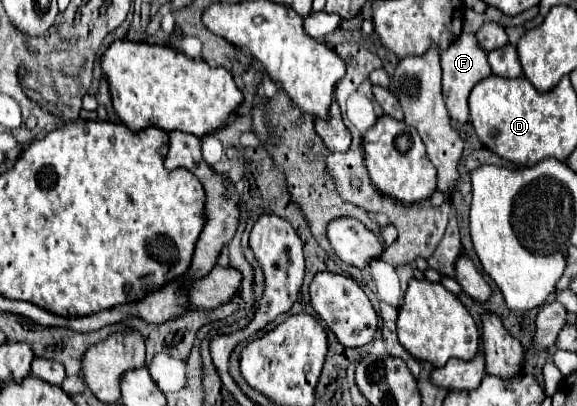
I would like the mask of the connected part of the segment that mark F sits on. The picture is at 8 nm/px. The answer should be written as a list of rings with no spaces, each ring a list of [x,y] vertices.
[[[461,33],[443,53],[441,53],[441,67],[443,67],[443,97],[445,97],[445,105],[449,111],[449,117],[459,121],[459,123],[467,123],[469,121],[469,93],[473,89],[475,83],[479,83],[481,79],[491,75],[491,67],[487,61],[487,53],[485,49],[479,45],[477,35],[475,33]]]

